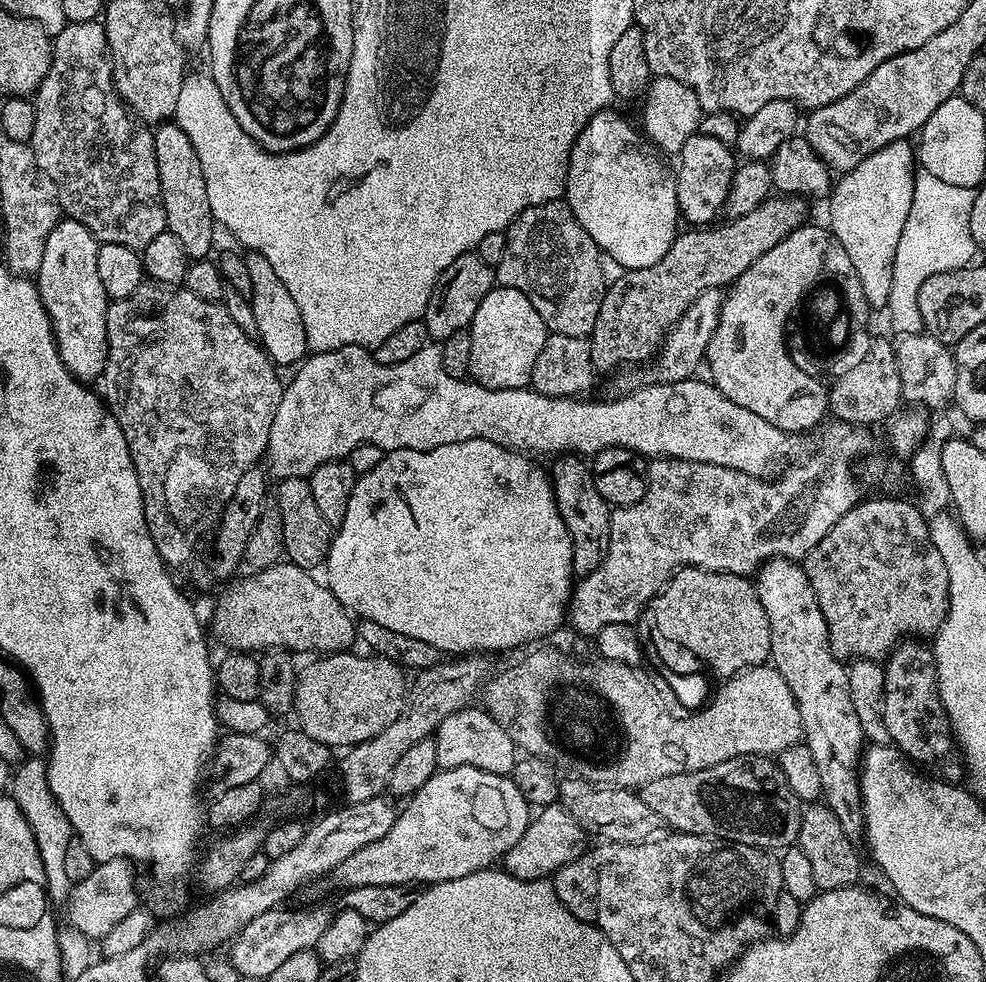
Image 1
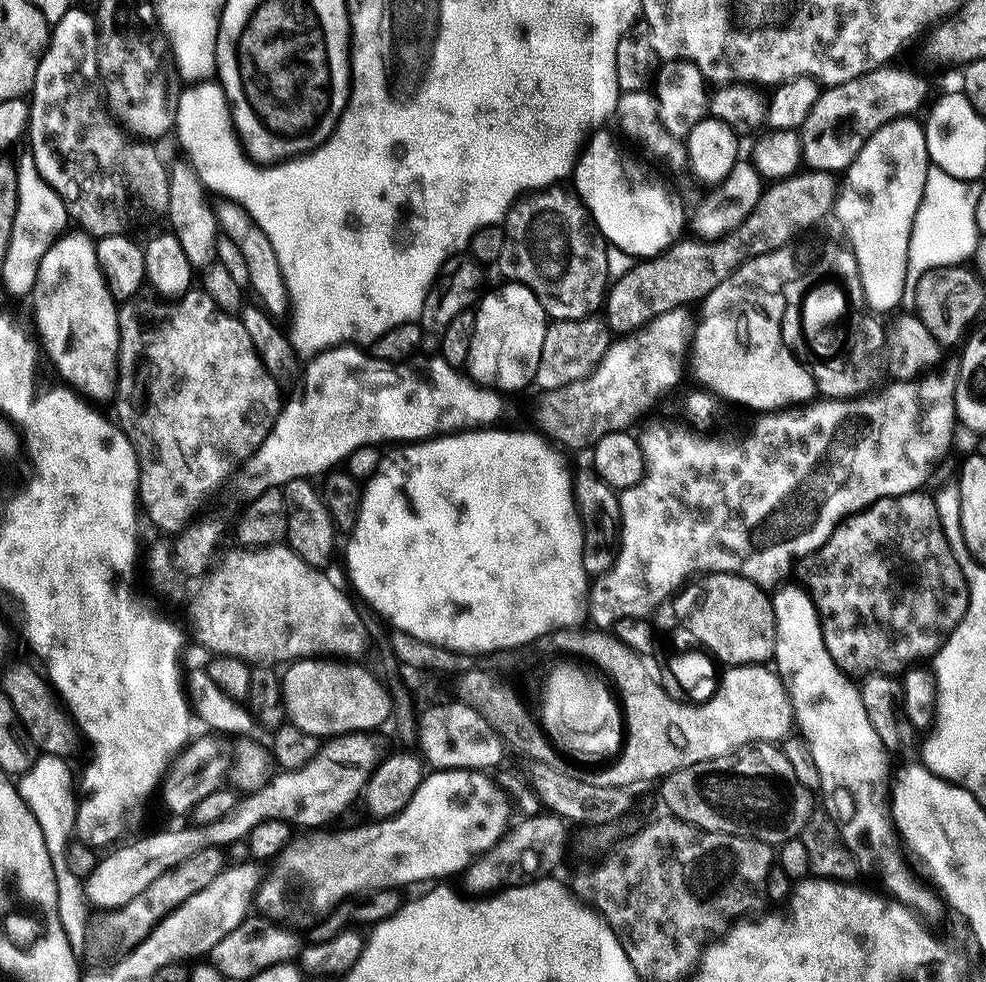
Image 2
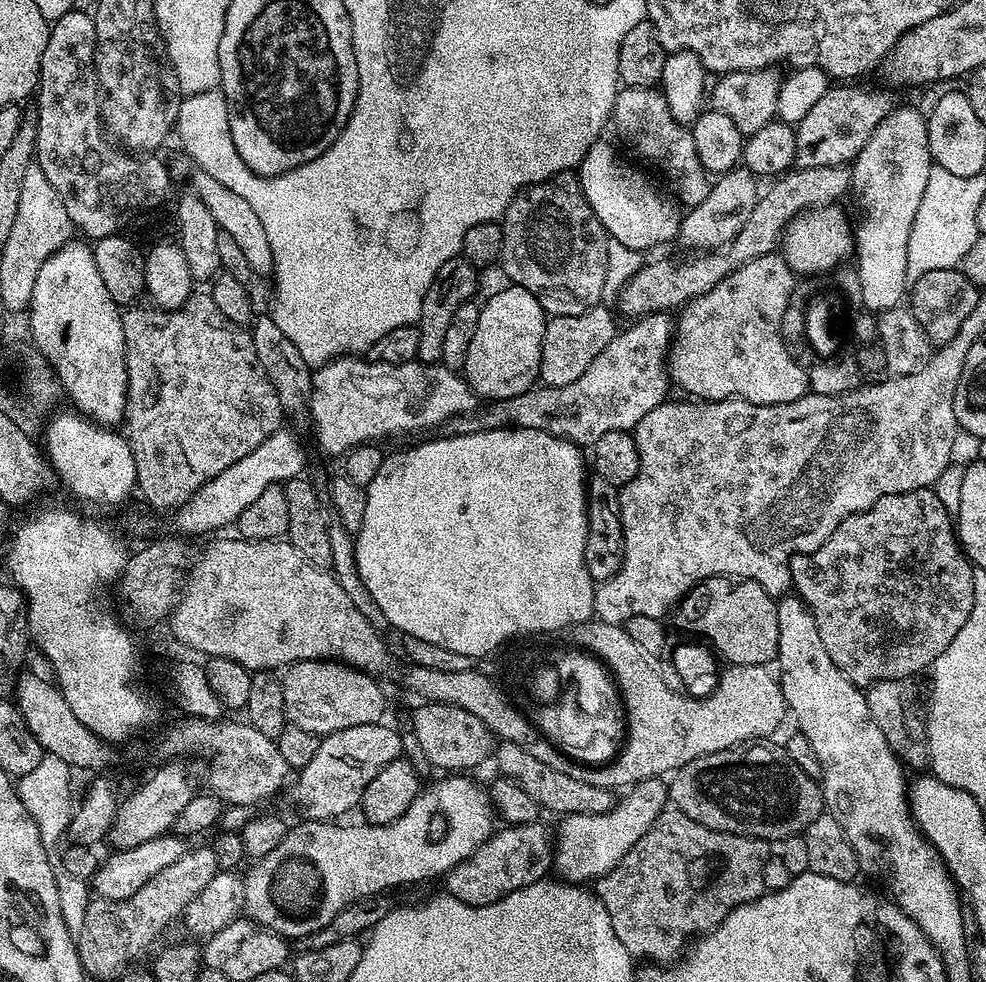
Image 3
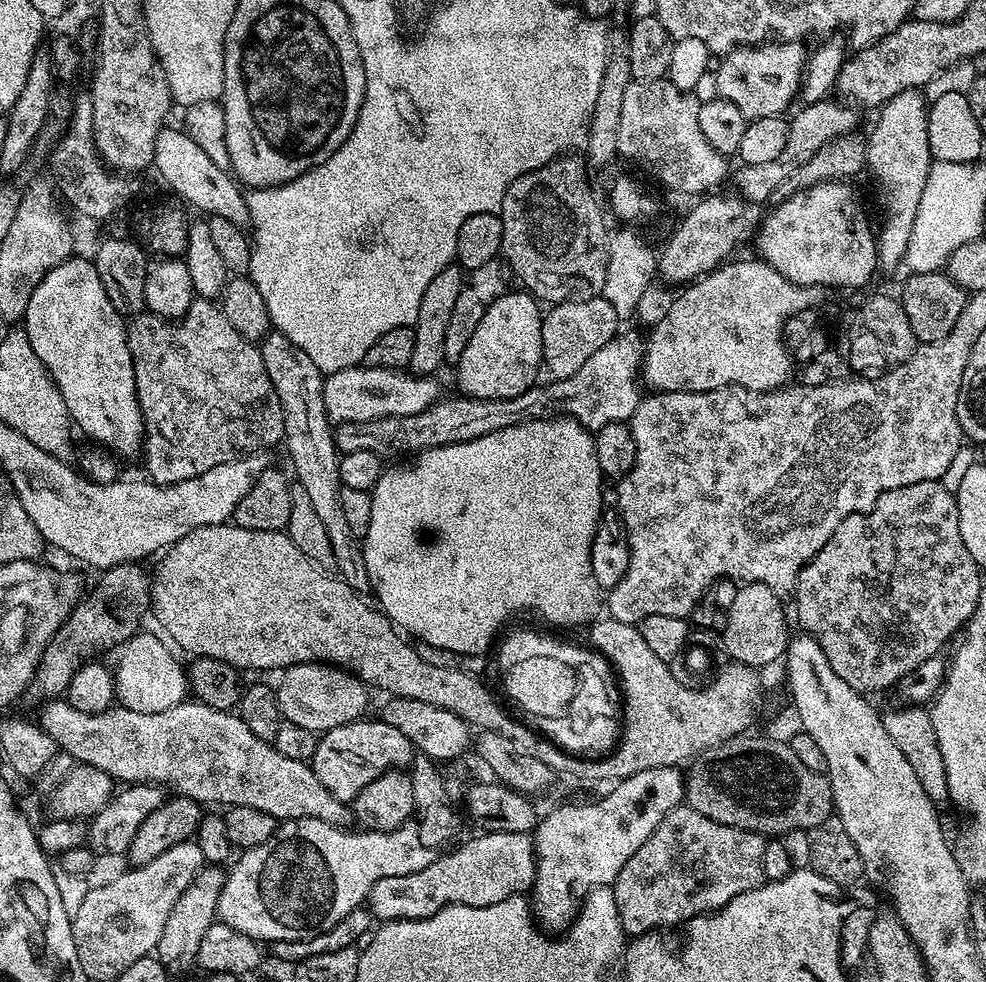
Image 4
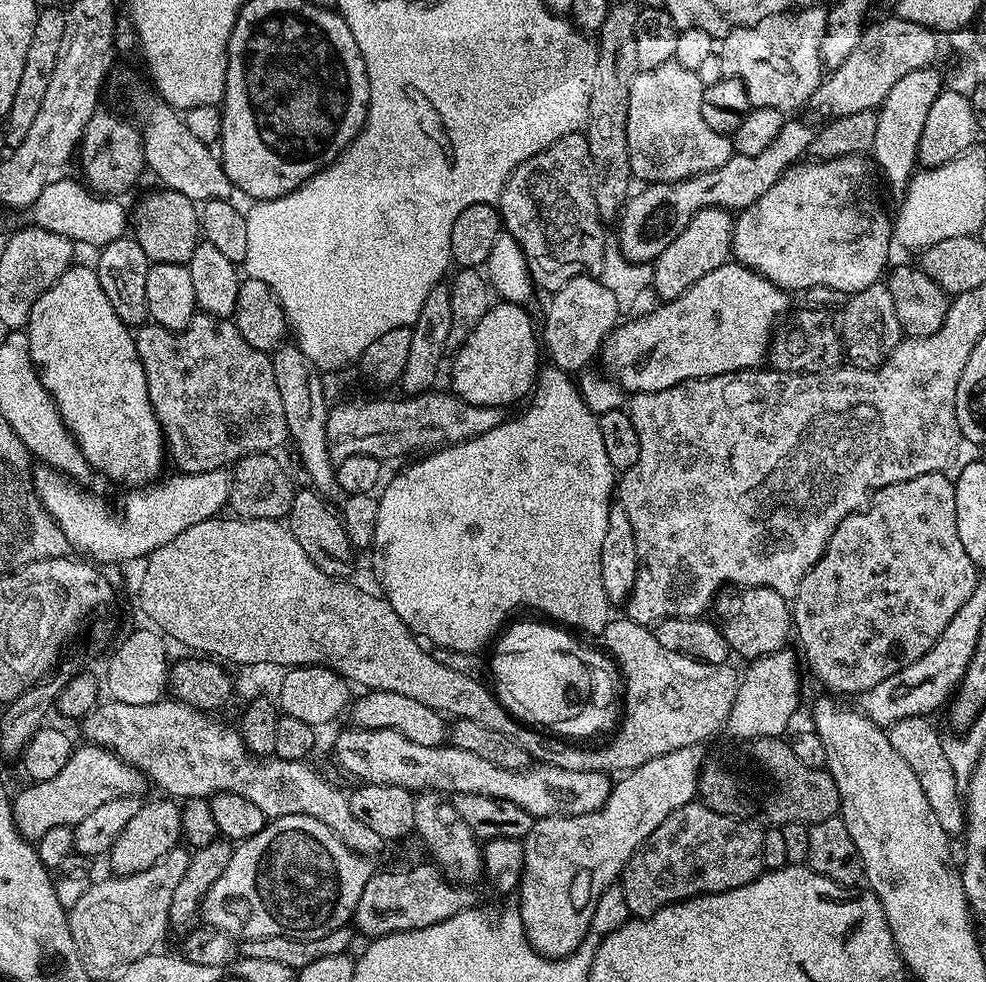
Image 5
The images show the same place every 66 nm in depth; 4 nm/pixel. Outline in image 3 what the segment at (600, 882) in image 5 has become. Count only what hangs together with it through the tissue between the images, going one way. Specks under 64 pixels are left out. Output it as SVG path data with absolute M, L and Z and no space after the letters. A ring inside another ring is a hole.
M663 779L643 780L631 785L615 801L611 810L602 814L574 814L561 819L560 829L554 832L554 868L568 882L595 882L605 876L621 858L650 830L658 814L670 800L670 788Z

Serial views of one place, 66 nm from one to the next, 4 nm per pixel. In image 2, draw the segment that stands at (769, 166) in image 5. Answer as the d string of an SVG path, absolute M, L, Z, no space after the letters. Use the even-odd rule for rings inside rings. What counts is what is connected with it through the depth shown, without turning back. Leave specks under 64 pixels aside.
M896 66L875 68L865 76L825 87L821 91L798 129L802 142L802 161L811 171L843 173L854 162L858 150L862 150L862 146L866 146L868 139L882 130L882 126L892 120L915 117L916 111L929 103L926 77L908 68L892 67Z

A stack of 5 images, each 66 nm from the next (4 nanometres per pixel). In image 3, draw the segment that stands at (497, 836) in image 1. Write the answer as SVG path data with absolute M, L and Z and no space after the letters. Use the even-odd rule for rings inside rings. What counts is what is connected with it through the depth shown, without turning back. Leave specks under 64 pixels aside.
M452 774L449 780L444 780L440 784L440 788L436 788L433 792L428 790L421 791L420 797L416 799L410 806L410 810L406 810L406 814L402 814L402 818L398 818L389 824L370 824L367 822L359 822L360 824L344 824L348 822L325 822L322 820L305 819L304 824L296 824L285 831L282 842L278 842L278 846L274 846L274 850L270 850L270 854L266 854L261 860L255 861L251 866L252 869L248 872L248 877L245 875L242 880L244 888L244 895L242 899L242 908L246 913L247 919L256 921L261 924L263 928L268 928L272 932L285 938L299 938L302 936L312 936L318 930L322 930L330 922L334 922L337 914L343 910L348 904L355 904L357 900L364 900L368 896L380 896L384 894L387 888L400 888L403 884L416 884L419 880L432 880L435 876L443 877L452 867L458 862L462 862L466 858L470 858L470 854L474 854L474 850L478 850L478 846L482 846L492 837L494 825L492 825L492 818L494 819L494 809L490 803L489 793L483 788L480 789L478 785L472 780L467 780L467 775ZM452 800L452 821L447 821L443 836L433 838L430 833L434 823L436 811L439 810L443 804L448 804Z

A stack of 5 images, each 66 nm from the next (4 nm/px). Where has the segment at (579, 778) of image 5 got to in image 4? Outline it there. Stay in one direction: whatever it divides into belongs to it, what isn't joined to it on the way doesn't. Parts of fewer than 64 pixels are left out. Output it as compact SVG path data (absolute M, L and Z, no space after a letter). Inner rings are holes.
M361 718L334 726L334 730L323 733L317 739L316 752L310 761L318 782L322 782L322 786L326 786L334 798L345 802L355 800L363 788L374 782L374 778L393 770L407 769L412 763L414 749L406 734L402 734L402 730L394 730L394 726L382 719L368 719Z

